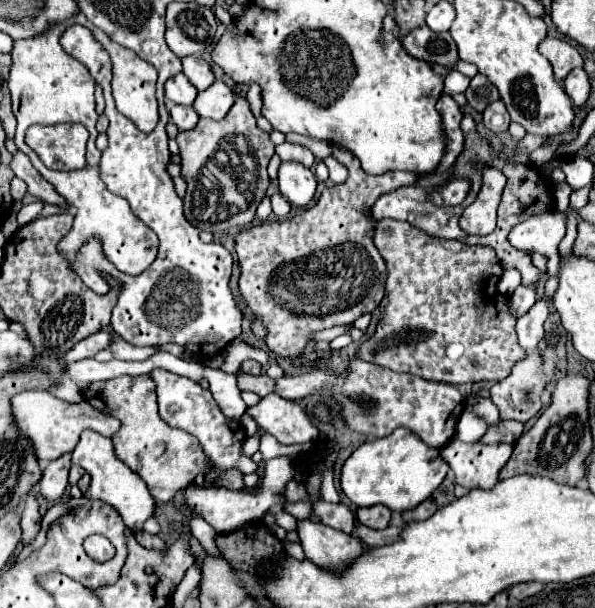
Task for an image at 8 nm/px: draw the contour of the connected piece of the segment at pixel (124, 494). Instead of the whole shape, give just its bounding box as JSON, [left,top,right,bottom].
[34,431,156,547]

